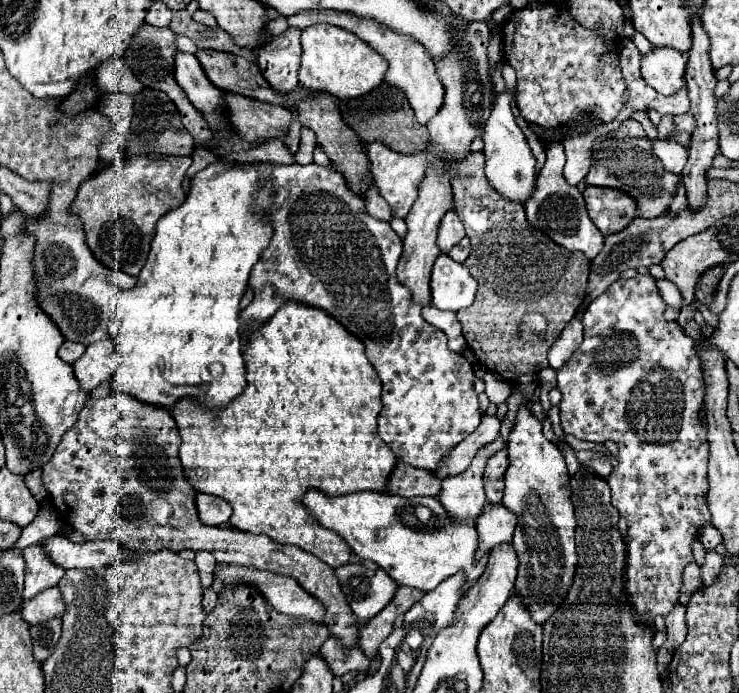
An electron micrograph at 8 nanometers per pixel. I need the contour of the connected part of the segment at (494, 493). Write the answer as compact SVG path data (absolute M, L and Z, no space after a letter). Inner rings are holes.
M505 450L495 452L485 466L485 492L487 492L487 500L491 504L499 504L501 496L503 496L503 476L505 476L505 468L509 464L509 454Z

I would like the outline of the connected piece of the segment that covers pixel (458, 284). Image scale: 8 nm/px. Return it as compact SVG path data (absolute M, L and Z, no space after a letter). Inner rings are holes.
M447 254L437 256L433 264L433 272L431 272L431 304L435 308L459 312L461 308L467 308L469 304L473 304L475 290L477 290L477 282L463 264L451 260Z

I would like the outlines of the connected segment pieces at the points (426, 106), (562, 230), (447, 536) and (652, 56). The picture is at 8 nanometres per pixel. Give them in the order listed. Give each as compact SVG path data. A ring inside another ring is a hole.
M267 8L267 16L269 16L269 20L285 18L289 22L289 26L297 26L297 28L307 28L311 24L327 22L327 24L341 26L341 28L345 28L345 30L361 36L361 40L365 40L375 52L379 52L389 62L389 68L385 72L385 82L403 90L403 94L409 100L409 104L411 104L411 108L413 108L415 118L417 118L419 124L425 126L429 122L429 118L437 112L437 108L441 108L443 88L441 88L441 82L437 80L433 60L427 54L427 50L417 40L413 40L411 36L397 34L389 26L385 26L385 24L381 24L377 20L359 18L359 16L353 16L349 12L335 12L335 10L307 10L307 12L299 12L295 16L281 16L275 8Z
M555 142L547 148L547 162L543 170L537 176L537 186L533 194L527 198L525 214L527 220L541 232L545 232L555 244L567 248L567 250L579 250L583 252L589 260L593 260L601 248L603 248L603 234L597 230L597 226L589 220L583 196L577 188L569 186L563 178L563 166L565 166L565 154L563 154L563 144Z
M309 488L303 496L305 508L309 514L325 528L337 532L353 550L355 556L361 560L373 560L385 570L397 584L413 586L419 590L433 590L439 586L445 578L453 576L455 572L463 570L465 576L469 578L469 586L479 580L483 574L483 568L487 560L481 560L479 564L473 562L473 554L477 550L477 530L475 524L451 524L447 520L445 510L441 508L441 502L437 498L403 498L403 496L393 496L387 492L353 492L353 494L343 494L343 496L327 496L325 492L317 488ZM425 506L425 524L419 516L419 510Z
M653 48L641 56L641 76L663 96L673 94L683 84L685 56L675 48Z

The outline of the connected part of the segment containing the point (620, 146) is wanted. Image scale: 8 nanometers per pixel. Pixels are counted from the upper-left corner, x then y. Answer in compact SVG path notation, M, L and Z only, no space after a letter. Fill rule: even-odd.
M633 118L621 122L619 130L611 132L611 136L595 140L593 164L591 164L589 174L585 176L587 184L611 186L611 188L619 188L619 190L635 196L635 200L639 204L637 216L641 216L641 218L655 218L663 210L669 208L671 198L675 196L675 190L677 190L677 180L679 178L675 174L671 174L663 168L663 162L655 156L651 140L647 138L643 126Z

